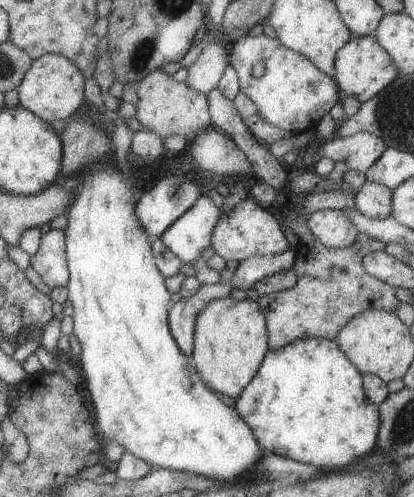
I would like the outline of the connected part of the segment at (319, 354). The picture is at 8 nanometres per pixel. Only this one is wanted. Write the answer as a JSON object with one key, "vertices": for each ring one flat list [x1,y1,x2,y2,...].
{"vertices":[[313,337,300,338,283,346,283,348,280,348,278,351,268,349,264,354,264,360,261,361,253,378,244,386,241,394,234,398,234,404,235,410,251,429,254,439,261,449,296,460,300,463,307,463,314,467,338,469,370,453,376,446,377,429,379,426,378,411,376,410,377,406,369,402,368,398,364,395,364,390,362,389,362,374,349,362,349,359,342,353,342,350,337,346,334,340,330,341]]}

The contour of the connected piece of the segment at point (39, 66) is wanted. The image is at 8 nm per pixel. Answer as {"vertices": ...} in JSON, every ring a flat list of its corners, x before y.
{"vertices":[[57,53,42,54,32,59,19,86,18,104,48,124,69,118,85,103,84,78,81,71,64,56]]}

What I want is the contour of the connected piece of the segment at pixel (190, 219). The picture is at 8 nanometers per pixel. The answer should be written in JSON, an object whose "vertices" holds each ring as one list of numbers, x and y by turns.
{"vertices":[[201,195,189,210,186,210,179,218,176,218,158,236,159,240,185,264,192,264,203,252,203,249,212,243,212,230,222,212,223,210,215,206,207,195]]}

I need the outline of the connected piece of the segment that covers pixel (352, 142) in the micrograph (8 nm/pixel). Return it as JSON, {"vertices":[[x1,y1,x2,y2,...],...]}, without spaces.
{"vertices":[[361,131,348,137,333,137,319,145,319,157,346,164,347,170,363,174,385,150,382,138]]}

